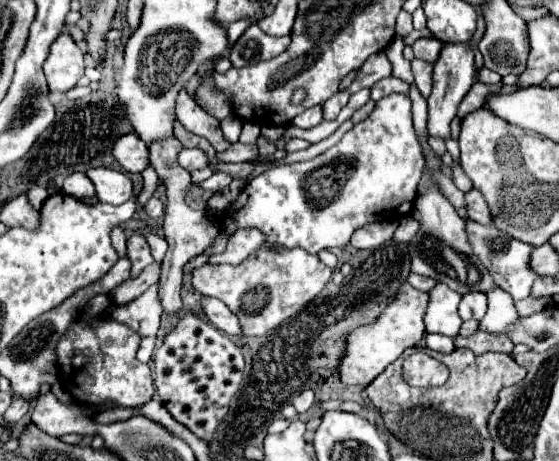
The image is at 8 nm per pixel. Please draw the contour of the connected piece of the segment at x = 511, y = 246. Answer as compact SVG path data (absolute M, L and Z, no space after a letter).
M467 219L465 223L467 223L467 239L471 243L471 249L475 251L475 255L479 255L479 261L491 271L491 277L495 279L495 285L501 287L503 291L507 291L513 297L513 301L529 297L531 285L537 279L537 275L531 273L529 267L527 267L531 247L527 243L517 241L511 235L499 231L497 227L483 227L481 223L475 223L471 219Z

